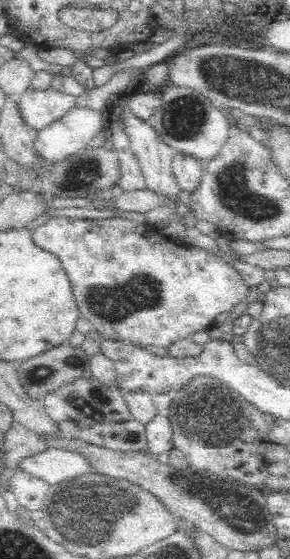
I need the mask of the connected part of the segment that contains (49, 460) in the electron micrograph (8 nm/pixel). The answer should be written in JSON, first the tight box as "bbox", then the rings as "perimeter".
{"bbox":[20,447,94,484],"perimeter":[[[50,447],[46,452],[32,458],[26,458],[20,469],[41,478],[48,484],[56,484],[66,479],[73,479],[94,473],[90,461],[84,455]]]}

